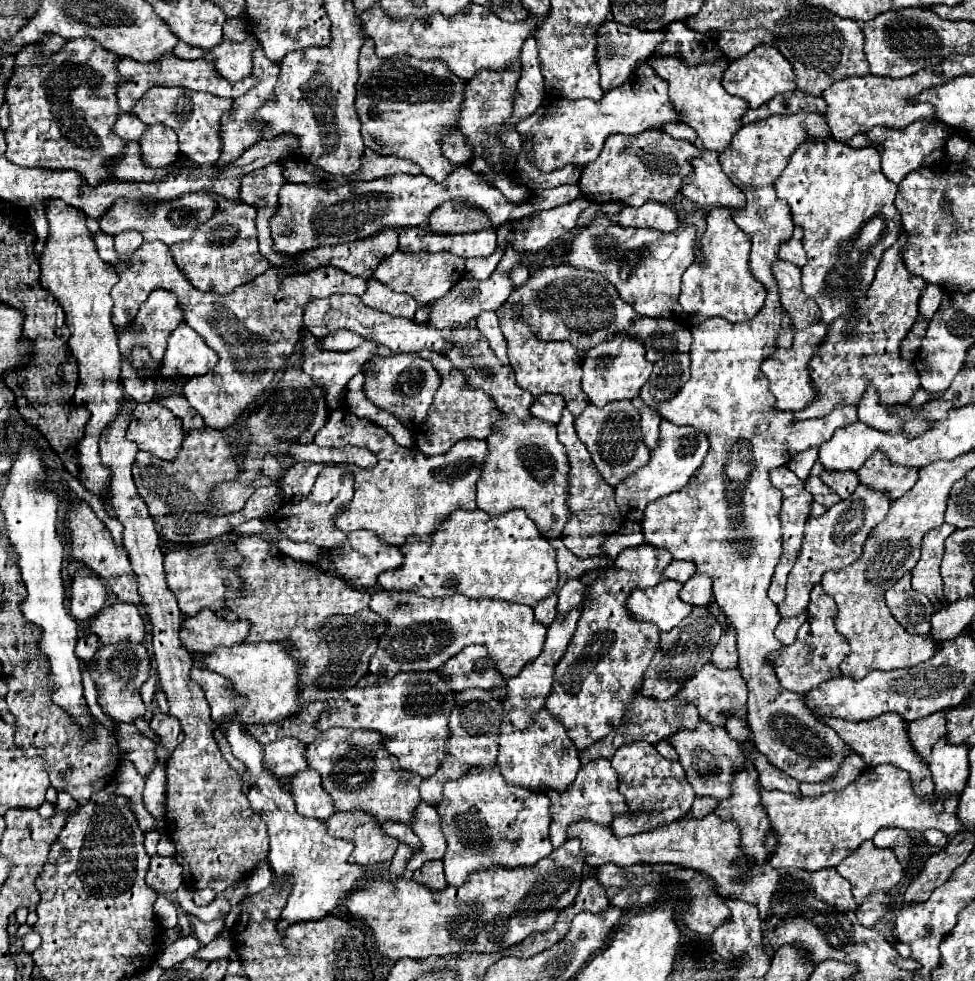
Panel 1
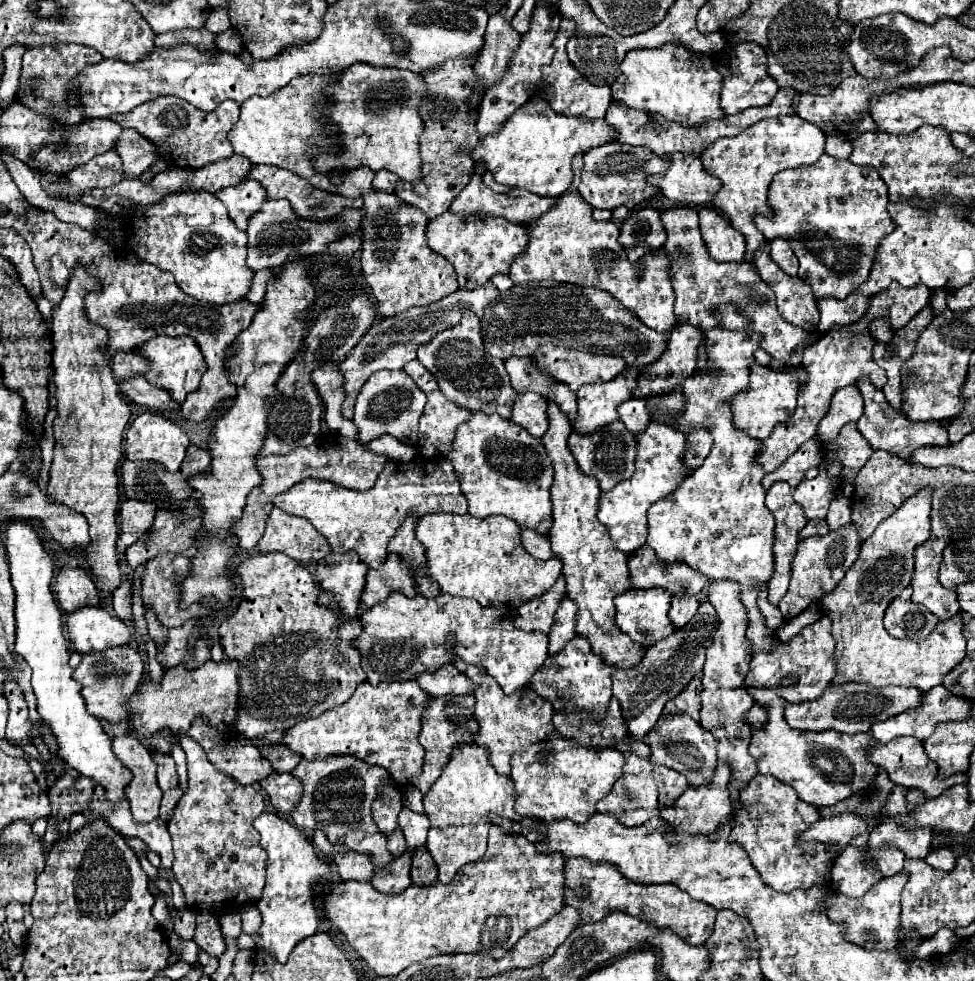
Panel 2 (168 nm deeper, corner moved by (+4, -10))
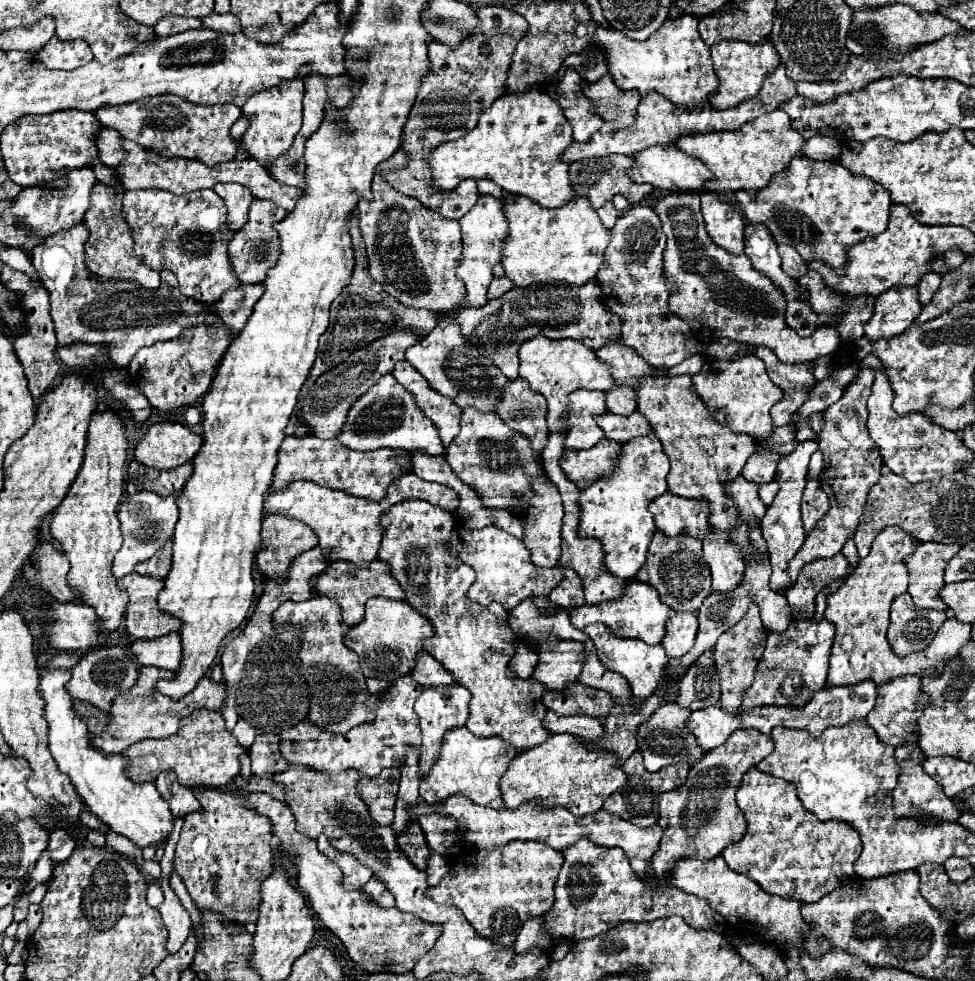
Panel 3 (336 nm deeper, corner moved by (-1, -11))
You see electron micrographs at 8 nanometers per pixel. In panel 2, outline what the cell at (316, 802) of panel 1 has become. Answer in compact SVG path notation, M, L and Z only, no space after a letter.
M273 774L261 780L271 804L281 814L291 814L297 800L301 800L301 782L293 774Z

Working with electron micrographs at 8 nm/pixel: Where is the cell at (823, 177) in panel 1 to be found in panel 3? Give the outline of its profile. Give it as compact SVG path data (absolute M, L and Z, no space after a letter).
M794 157L794 161L790 161L790 165L782 169L782 173L776 173L768 183L768 187L758 191L758 195L750 197L748 193L738 193L736 199L748 221L766 225L768 231L774 235L776 243L792 245L798 249L798 253L806 263L820 259L838 273L846 263L846 249L850 245L864 241L866 237L884 233L888 225L888 209L892 205L890 193L886 193L882 185L868 181L868 177L852 175L838 161L814 161L808 157Z

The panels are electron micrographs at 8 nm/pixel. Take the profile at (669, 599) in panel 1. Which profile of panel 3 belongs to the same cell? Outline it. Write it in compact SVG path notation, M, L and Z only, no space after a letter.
M632 579L626 583L618 599L608 599L596 605L580 605L580 607L570 609L568 615L570 615L570 623L580 631L584 631L584 627L592 623L604 623L616 637L640 639L648 645L660 645L666 633L664 625L666 625L666 619L670 617L670 607L658 599L658 591L652 585Z

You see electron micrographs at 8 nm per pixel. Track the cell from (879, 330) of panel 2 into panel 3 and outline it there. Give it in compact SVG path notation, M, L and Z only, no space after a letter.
M892 287L876 299L872 319L864 325L866 337L876 341L880 337L894 337L906 331L918 317L922 305L916 287Z

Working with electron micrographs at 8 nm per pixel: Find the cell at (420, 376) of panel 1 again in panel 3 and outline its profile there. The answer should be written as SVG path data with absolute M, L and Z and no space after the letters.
M394 375L380 377L380 381L370 387L354 405L350 405L350 413L346 419L346 425L342 427L342 433L338 435L338 441L354 451L372 451L380 447L394 447L394 449L406 449L406 451L424 451L432 457L444 455L444 445L438 437L438 429L434 423L426 421L424 413L418 411L418 405L414 403L414 397L398 385Z

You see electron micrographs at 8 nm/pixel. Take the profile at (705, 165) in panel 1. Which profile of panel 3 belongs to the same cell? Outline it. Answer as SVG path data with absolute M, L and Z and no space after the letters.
M650 147L644 149L644 153L636 153L632 155L634 165L630 167L630 177L634 183L648 183L652 187L660 187L666 191L700 191L704 187L706 179L710 177L710 169L706 169L706 165L702 165L702 161L698 161L696 157L690 157L686 153L682 153L676 147Z

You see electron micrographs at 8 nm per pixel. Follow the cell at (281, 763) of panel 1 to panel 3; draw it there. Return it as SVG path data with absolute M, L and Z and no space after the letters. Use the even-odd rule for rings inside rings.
M196 709L190 717L180 721L178 731L166 739L146 739L128 747L122 755L126 755L130 769L128 777L132 781L154 781L162 771L174 771L178 781L186 787L226 787L234 783L234 777L240 773L240 753L246 751L236 743L236 739L228 733L224 719L218 711ZM152 757L140 765L140 759Z

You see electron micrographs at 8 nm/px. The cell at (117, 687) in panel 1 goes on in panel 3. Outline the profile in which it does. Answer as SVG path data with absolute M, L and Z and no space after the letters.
M102 647L90 653L84 653L80 657L80 661L76 663L76 667L70 669L72 677L66 683L66 691L80 701L88 701L94 707L102 709L102 711L110 711L112 701L118 693L128 691L136 679L138 679L138 665L128 657L126 649L122 647Z

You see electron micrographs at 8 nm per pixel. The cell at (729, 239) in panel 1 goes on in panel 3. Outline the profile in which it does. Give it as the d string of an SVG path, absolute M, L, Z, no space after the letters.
M702 193L700 199L710 239L730 253L744 253L744 219L740 211L712 193Z

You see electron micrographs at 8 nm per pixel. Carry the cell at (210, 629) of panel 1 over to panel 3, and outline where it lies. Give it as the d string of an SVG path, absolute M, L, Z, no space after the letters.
M168 633L152 641L132 641L130 653L140 665L154 665L158 669L176 671L182 659L182 645L178 633Z

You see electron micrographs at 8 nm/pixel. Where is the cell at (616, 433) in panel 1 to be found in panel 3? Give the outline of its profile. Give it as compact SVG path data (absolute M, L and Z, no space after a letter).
M602 439L588 451L564 451L560 457L560 467L568 481L572 481L578 489L586 489L586 485L590 485L594 479L610 473L618 453L620 443Z

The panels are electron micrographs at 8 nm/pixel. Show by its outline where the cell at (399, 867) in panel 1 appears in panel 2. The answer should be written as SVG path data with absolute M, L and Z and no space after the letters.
M397 828L391 836L387 836L387 848L389 848L389 852L393 854L393 858L399 858L401 852L407 848L405 838L403 838L403 834L401 834L399 828Z

